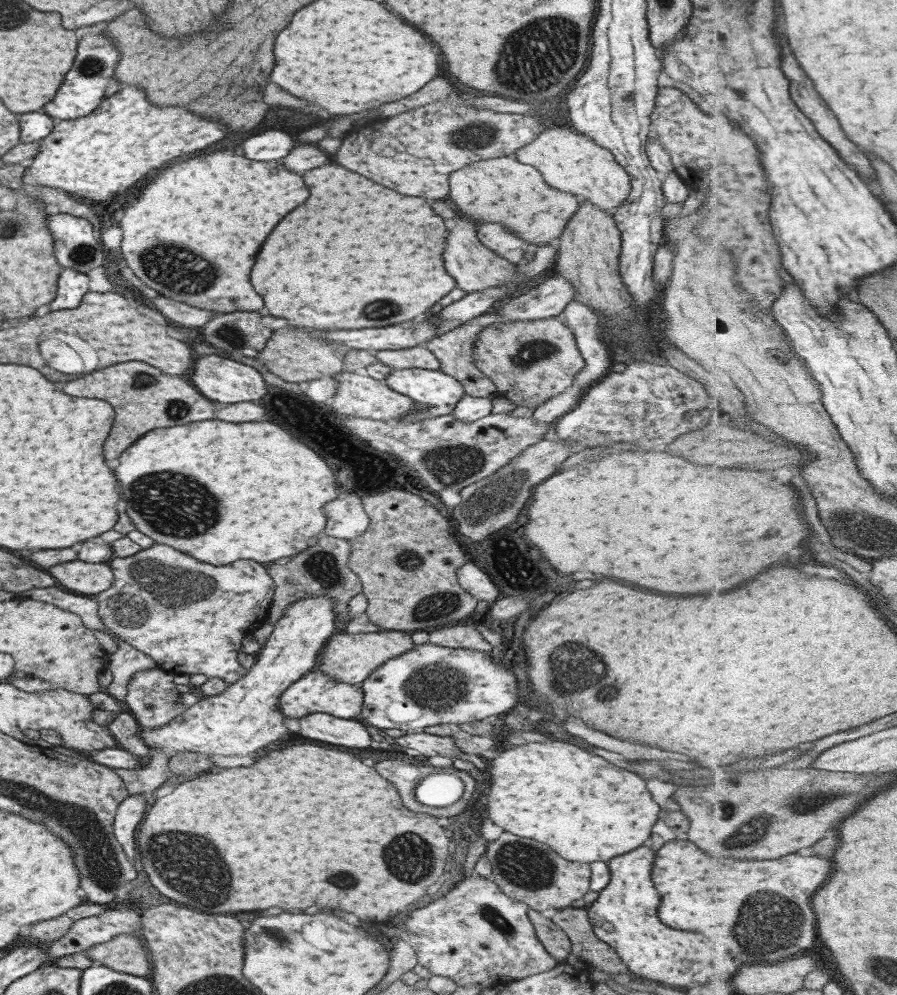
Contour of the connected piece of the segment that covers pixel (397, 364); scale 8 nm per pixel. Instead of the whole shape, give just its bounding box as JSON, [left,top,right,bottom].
[374,345,439,370]

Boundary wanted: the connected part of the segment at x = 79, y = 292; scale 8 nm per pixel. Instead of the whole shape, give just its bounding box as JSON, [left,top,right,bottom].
[49,269,91,310]

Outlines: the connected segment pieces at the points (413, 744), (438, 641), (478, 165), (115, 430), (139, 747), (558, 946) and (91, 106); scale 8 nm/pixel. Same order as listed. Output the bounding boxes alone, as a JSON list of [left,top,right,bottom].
[[395,730,463,758],[427,623,491,653],[445,155,579,246],[61,362,214,460],[107,712,149,761],[526,908,570,962],[39,30,122,121]]

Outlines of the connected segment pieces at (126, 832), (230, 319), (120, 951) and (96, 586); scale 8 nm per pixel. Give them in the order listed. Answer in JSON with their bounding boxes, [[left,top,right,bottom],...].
[[112,795,145,860],[203,312,273,358],[85,933,152,977],[47,560,114,596]]

